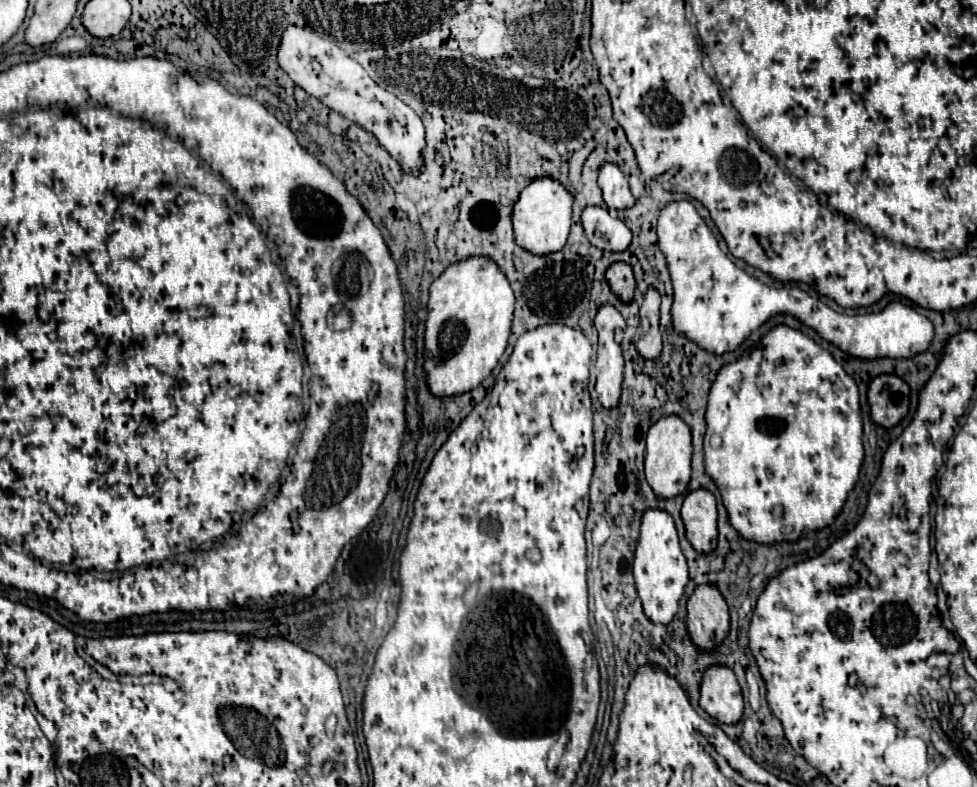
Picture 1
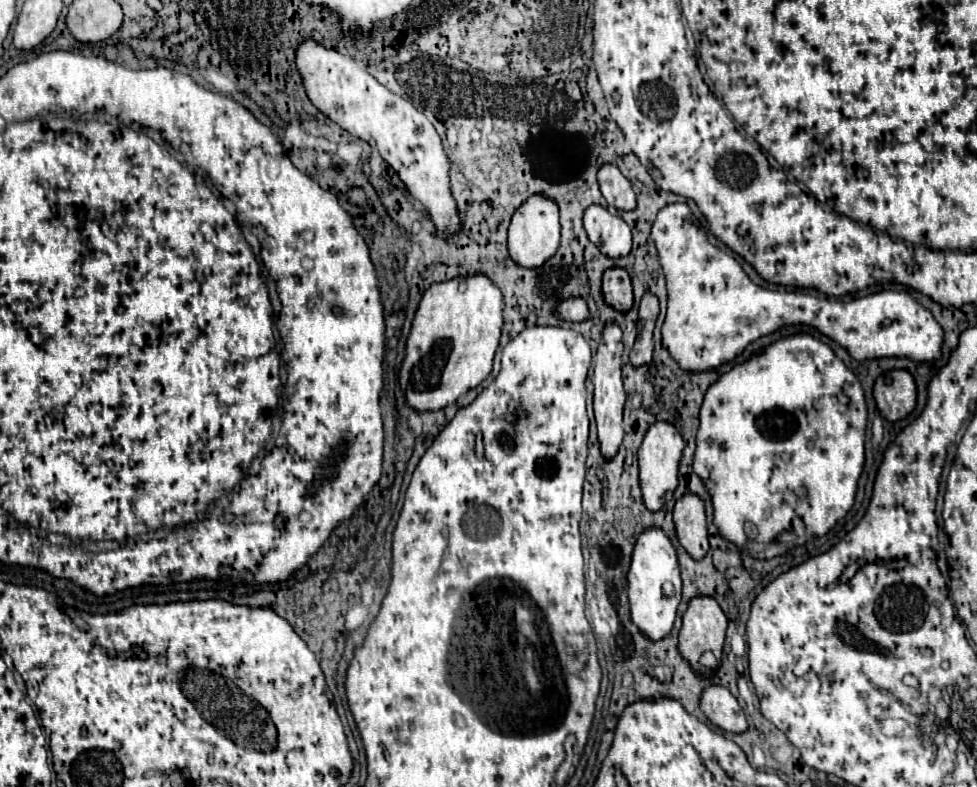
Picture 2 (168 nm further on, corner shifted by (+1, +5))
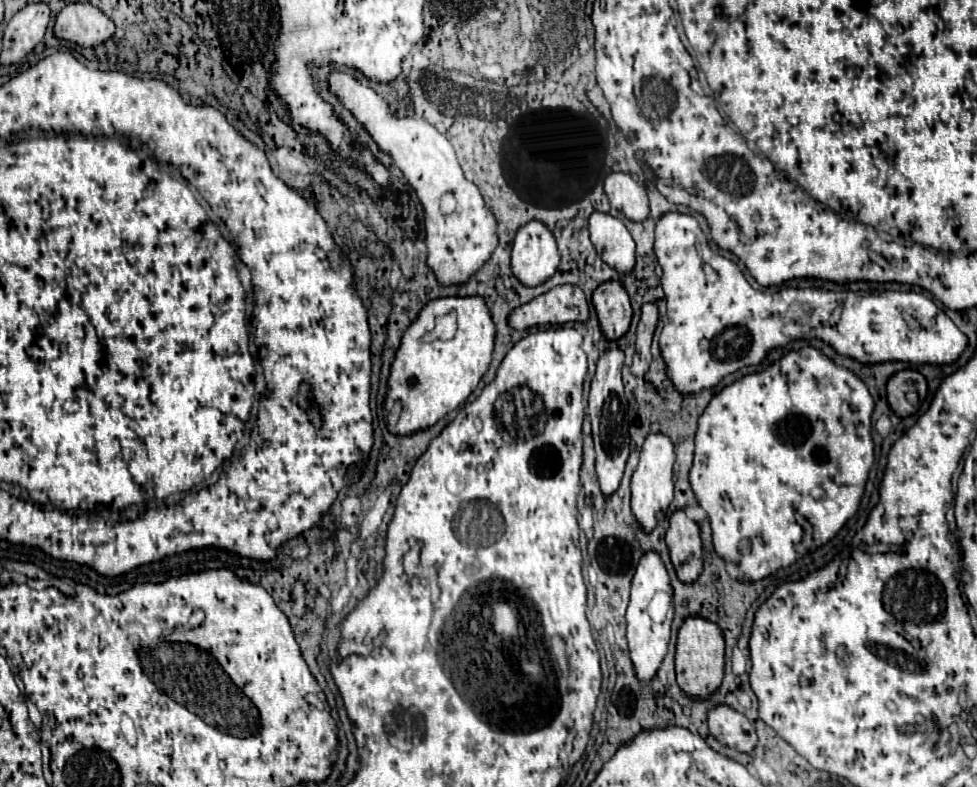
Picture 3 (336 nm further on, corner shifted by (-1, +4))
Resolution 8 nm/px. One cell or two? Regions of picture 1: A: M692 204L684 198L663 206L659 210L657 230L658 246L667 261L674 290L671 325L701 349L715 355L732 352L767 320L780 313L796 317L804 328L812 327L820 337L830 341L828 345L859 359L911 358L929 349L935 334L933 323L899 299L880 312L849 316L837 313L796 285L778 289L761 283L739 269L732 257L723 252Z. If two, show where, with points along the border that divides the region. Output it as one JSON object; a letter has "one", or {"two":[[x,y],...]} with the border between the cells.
{"A":"one"}

